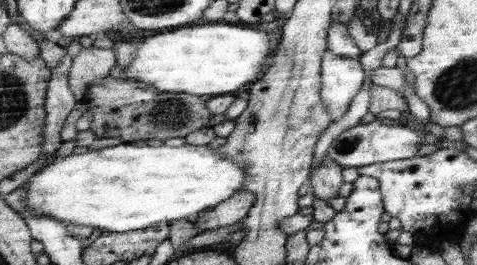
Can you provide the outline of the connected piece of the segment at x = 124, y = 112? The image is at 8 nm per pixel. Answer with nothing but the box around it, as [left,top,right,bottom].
[83,75,211,143]

